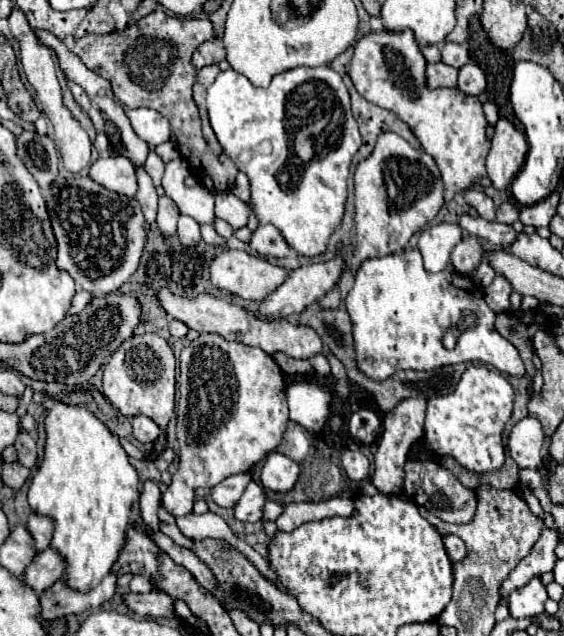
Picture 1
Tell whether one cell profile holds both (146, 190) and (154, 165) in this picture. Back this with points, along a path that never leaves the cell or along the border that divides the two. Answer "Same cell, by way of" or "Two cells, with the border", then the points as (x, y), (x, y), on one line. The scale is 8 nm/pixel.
Two cells, with the border (144, 164), (145, 169), (147, 170), (147, 173), (151, 176), (152, 182), (155, 184), (156, 188)

